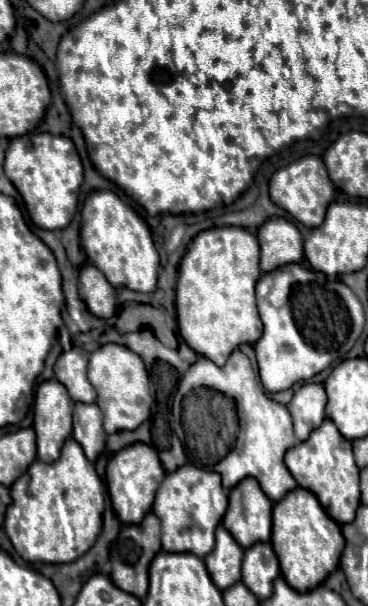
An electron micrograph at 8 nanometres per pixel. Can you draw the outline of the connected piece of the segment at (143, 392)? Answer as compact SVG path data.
M108 343L96 349L90 355L88 365L88 381L98 391L96 405L104 413L104 429L106 433L116 433L124 429L136 429L150 417L152 409L152 395L150 395L150 379L142 359L124 345Z

